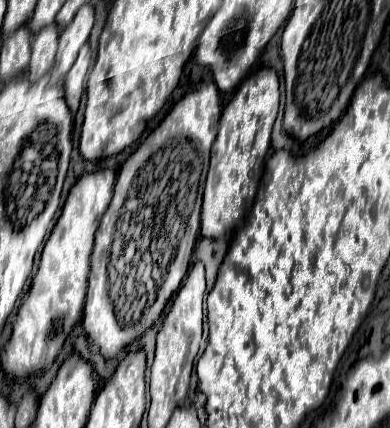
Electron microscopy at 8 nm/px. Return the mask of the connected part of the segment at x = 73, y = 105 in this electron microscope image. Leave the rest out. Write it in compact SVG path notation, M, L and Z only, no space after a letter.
M84 44L80 48L80 54L78 54L74 66L66 74L66 82L64 82L66 102L68 102L68 108L70 108L72 114L76 114L76 110L78 110L80 98L82 98L82 92L84 92L84 78L86 78L88 66L90 66L90 46Z

